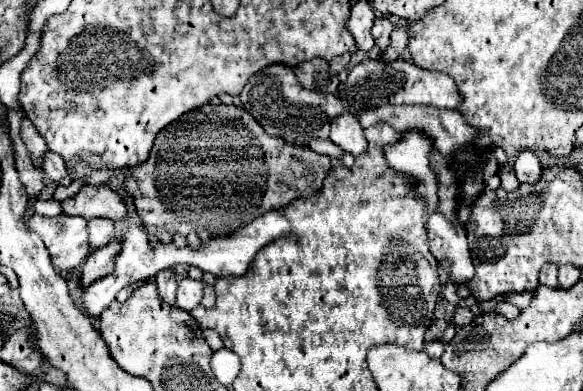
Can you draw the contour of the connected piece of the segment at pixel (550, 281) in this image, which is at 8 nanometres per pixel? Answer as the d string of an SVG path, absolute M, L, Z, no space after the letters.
M544 265L540 269L540 285L546 287L556 287L556 277L558 277L558 267L556 265Z

